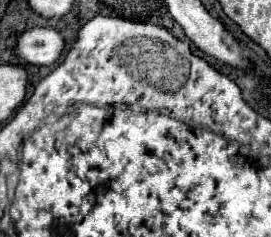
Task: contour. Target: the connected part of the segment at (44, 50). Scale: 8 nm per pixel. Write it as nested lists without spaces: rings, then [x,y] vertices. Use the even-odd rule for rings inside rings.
[[[50,26],[32,28],[18,38],[16,56],[24,64],[50,66],[60,60],[62,52],[64,52],[64,44],[66,44],[66,40],[58,30],[54,30]]]

